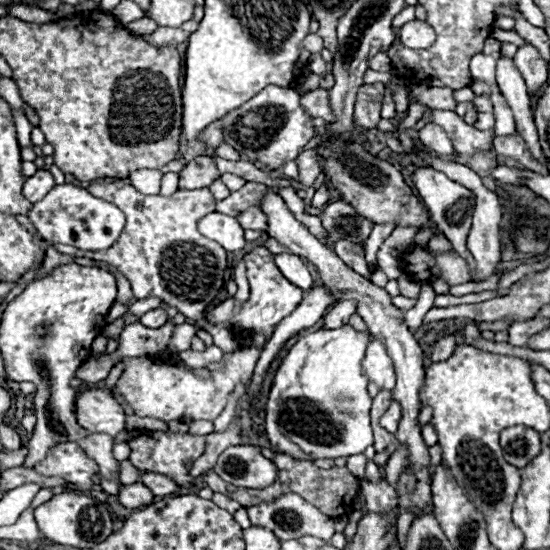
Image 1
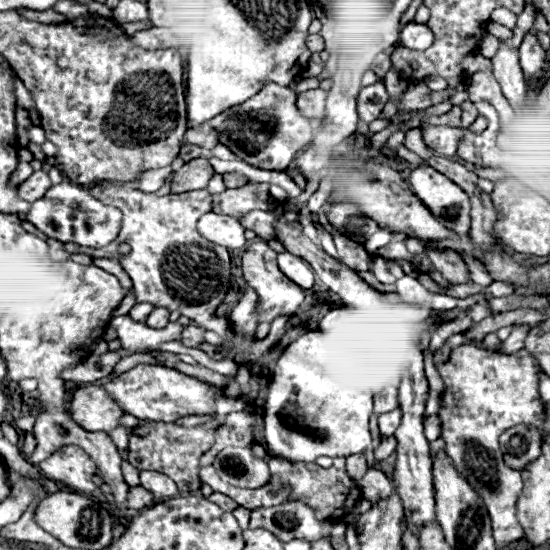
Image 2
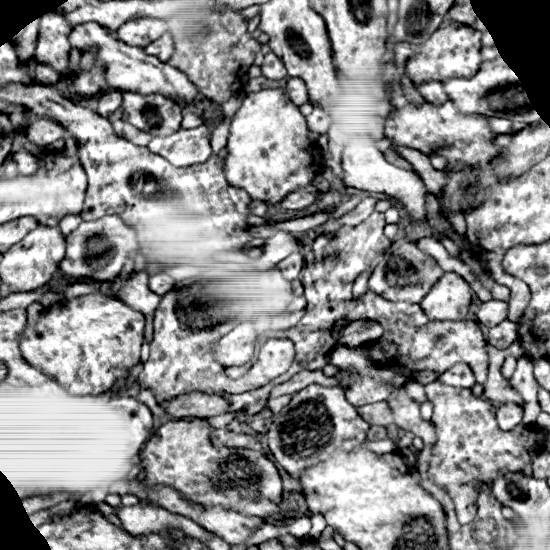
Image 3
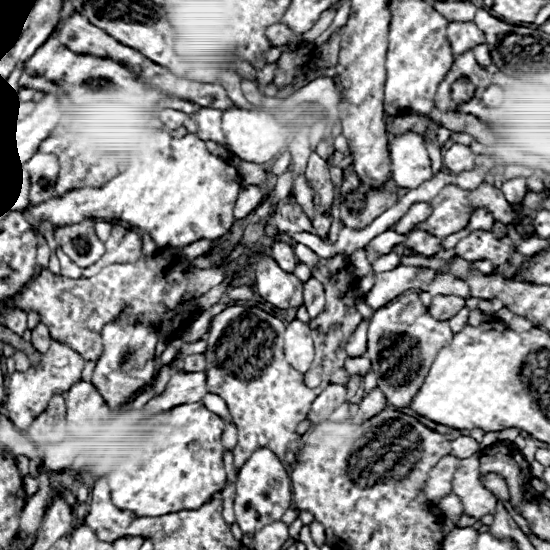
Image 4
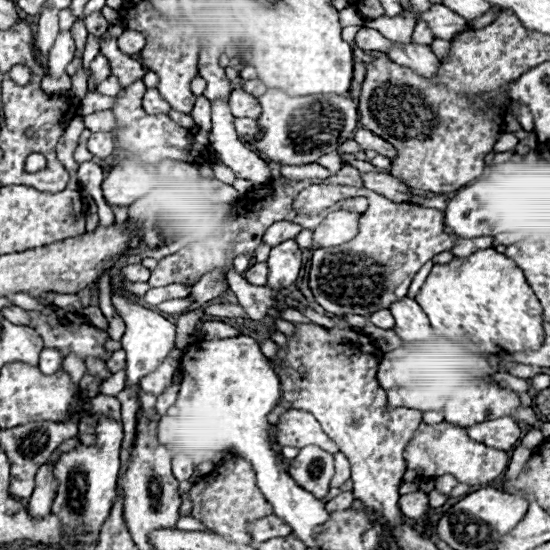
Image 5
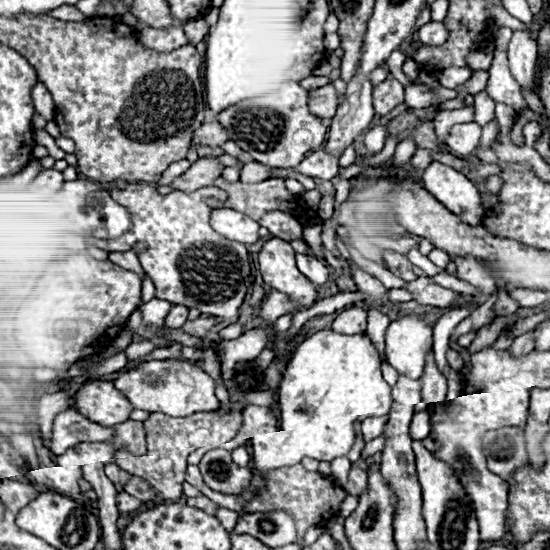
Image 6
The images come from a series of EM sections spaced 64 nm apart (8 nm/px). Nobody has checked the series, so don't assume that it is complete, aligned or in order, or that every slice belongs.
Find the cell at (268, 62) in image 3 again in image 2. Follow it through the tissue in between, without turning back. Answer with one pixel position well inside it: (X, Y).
(374, 485)

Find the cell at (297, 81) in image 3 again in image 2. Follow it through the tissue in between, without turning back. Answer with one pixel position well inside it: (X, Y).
(387, 422)

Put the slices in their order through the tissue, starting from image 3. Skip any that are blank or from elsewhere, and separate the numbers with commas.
3, 5, 4, 6, 2, 1

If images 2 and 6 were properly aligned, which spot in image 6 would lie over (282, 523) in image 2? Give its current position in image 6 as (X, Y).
(266, 527)

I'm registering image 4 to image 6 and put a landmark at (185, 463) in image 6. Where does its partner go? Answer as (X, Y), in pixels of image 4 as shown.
(77, 279)

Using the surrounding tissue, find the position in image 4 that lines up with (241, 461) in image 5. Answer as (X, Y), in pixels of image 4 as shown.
(113, 178)

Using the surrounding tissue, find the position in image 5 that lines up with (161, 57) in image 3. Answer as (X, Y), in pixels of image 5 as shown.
(279, 521)

